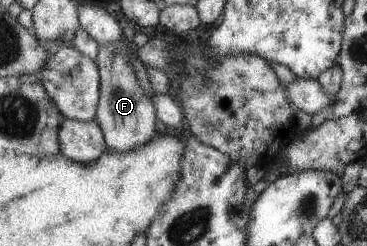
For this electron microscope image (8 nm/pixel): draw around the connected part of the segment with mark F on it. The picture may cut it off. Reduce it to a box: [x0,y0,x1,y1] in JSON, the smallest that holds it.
[96,39,160,154]

